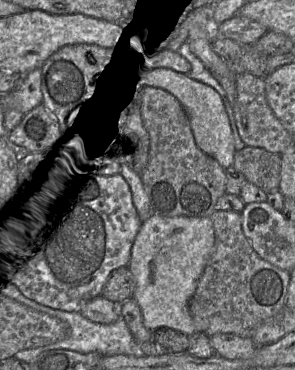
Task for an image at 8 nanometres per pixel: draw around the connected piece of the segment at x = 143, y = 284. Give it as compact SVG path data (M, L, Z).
M152 214L141 225L134 240L128 268L135 279L133 299L138 303L143 323L150 331L161 327L187 336L196 332L189 302L212 255L215 233L211 217L164 217Z

